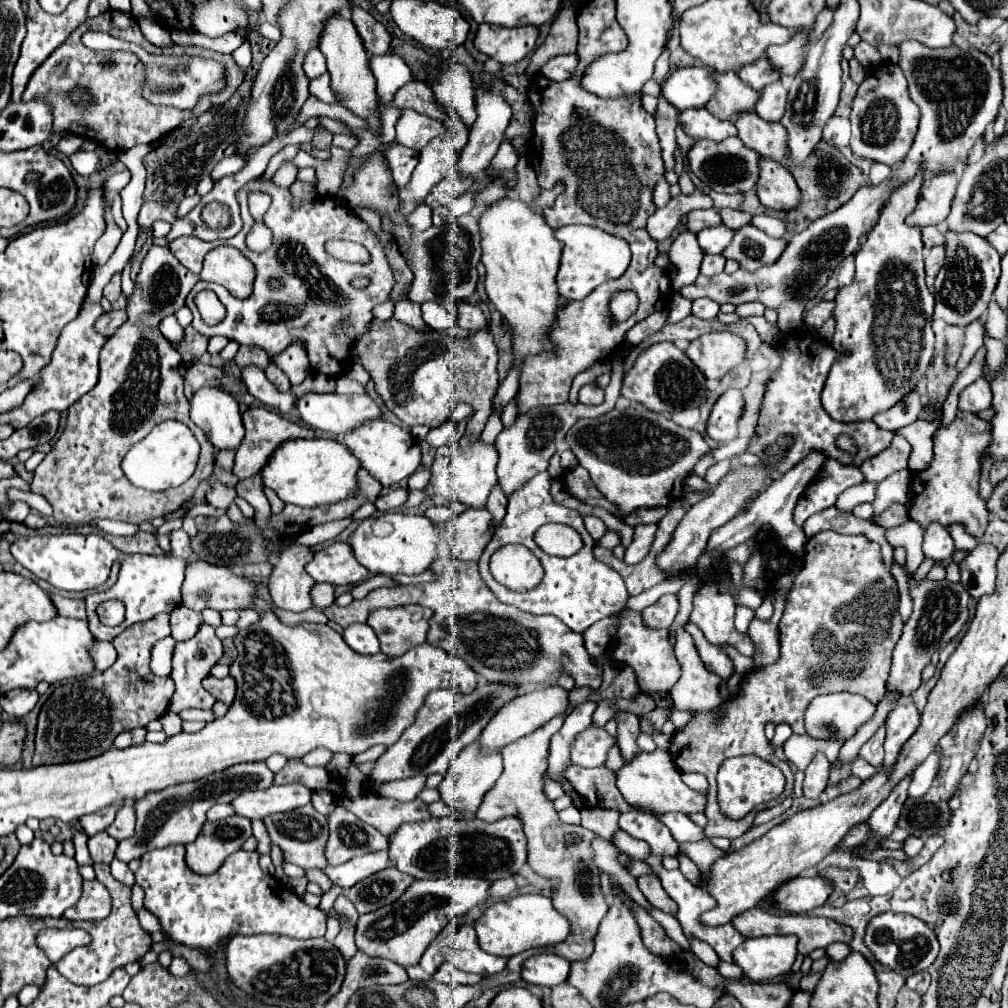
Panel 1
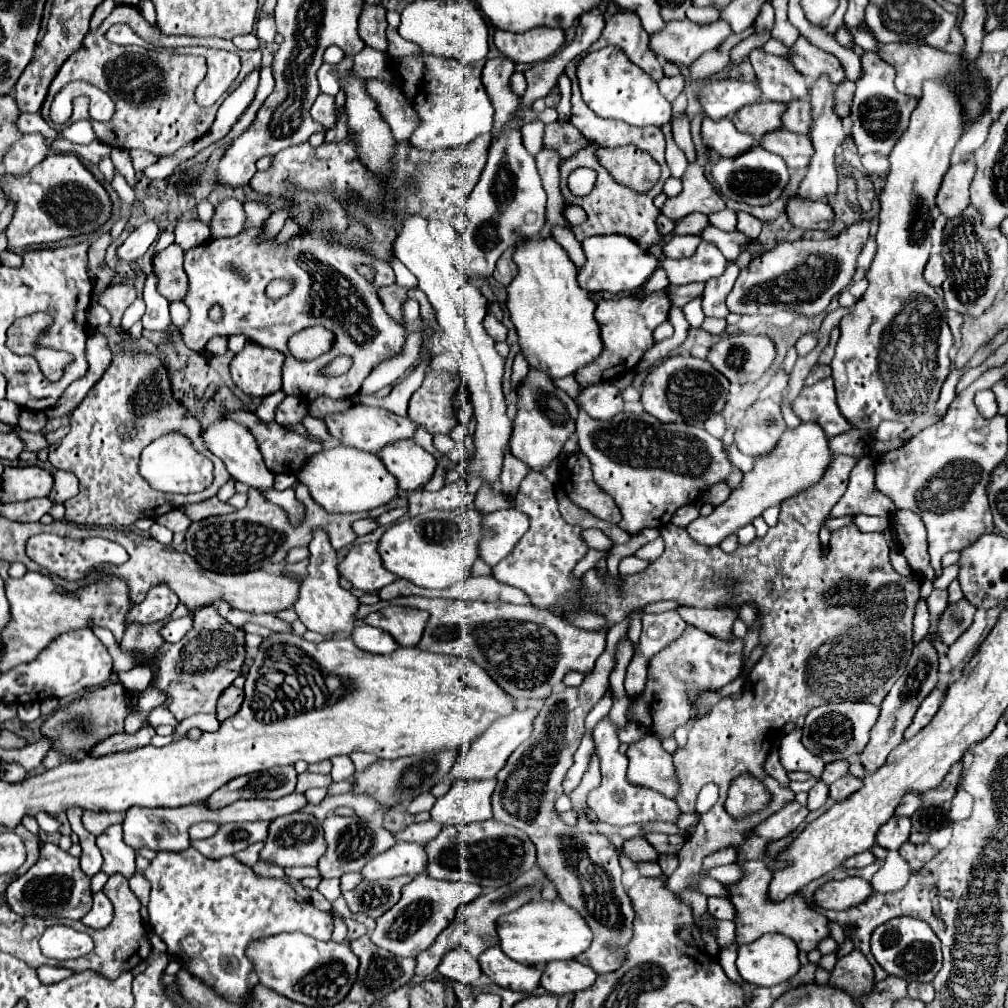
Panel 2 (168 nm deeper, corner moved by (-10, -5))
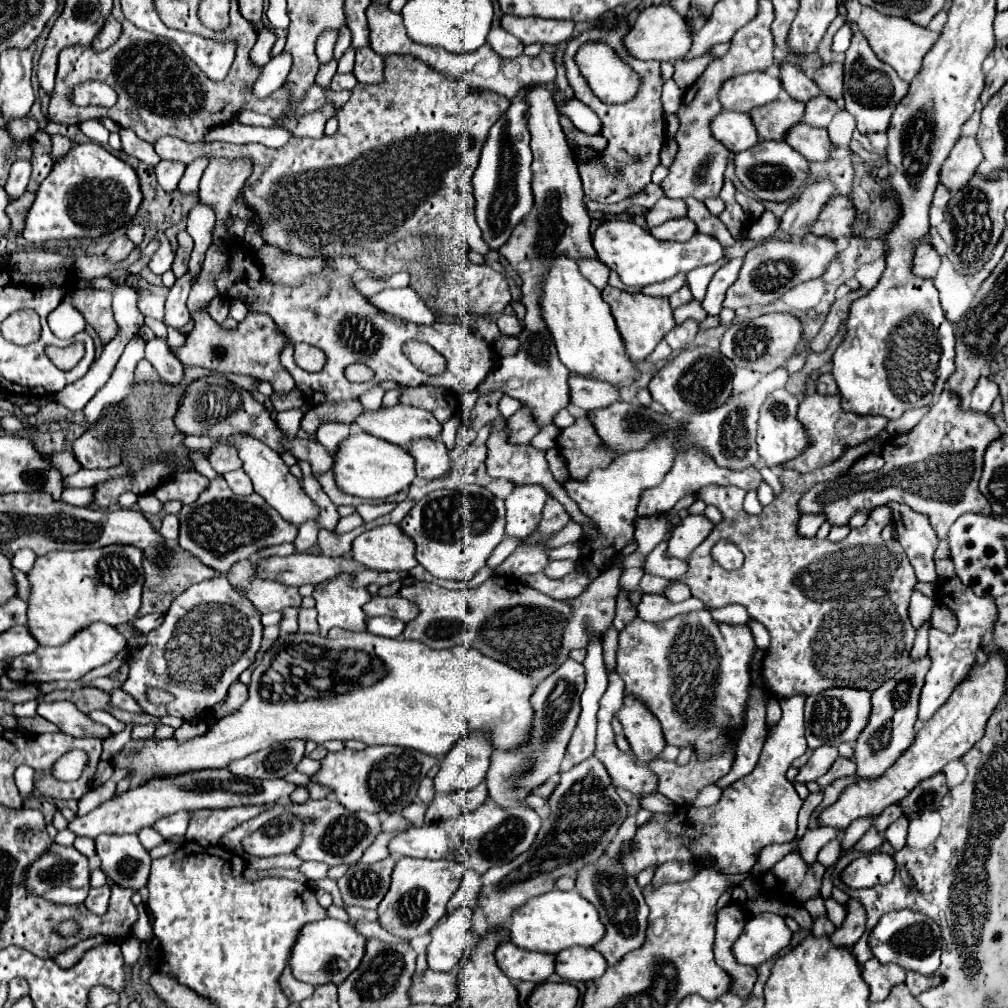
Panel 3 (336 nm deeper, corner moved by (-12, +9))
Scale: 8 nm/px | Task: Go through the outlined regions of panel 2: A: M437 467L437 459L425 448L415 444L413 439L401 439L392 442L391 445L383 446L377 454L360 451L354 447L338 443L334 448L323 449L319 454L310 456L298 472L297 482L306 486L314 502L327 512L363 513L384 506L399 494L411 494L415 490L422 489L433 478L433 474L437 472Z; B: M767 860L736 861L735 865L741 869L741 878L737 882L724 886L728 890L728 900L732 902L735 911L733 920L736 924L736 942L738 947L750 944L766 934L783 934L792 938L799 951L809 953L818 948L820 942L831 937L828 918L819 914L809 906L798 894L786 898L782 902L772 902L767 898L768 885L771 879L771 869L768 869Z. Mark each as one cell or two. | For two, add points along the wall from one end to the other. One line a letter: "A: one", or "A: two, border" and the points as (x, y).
A: two, border (377, 454), (390, 474), (402, 493)
B: one

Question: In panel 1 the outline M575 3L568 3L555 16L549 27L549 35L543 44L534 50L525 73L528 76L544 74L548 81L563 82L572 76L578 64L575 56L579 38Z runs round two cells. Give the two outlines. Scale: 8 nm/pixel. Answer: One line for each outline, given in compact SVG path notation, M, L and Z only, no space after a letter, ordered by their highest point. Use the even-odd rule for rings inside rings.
M568 3L555 16L549 27L549 35L543 44L534 50L525 73L528 76L539 74L541 67L557 56L574 55L579 38L576 19L578 11L575 3Z
M575 55L553 57L541 67L539 74L544 74L548 81L563 82L572 76L577 64L578 57Z

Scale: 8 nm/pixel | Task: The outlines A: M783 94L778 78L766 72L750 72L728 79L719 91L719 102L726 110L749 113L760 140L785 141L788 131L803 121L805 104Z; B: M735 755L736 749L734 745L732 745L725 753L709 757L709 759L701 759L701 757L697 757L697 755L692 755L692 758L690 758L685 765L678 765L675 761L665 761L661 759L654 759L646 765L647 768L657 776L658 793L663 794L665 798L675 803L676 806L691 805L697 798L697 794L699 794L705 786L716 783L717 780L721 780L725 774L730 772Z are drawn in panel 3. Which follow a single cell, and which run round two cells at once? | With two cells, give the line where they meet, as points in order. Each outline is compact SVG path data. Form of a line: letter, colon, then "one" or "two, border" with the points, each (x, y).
A: two, border (783, 95), (769, 103), (754, 107), (749, 113)
B: one

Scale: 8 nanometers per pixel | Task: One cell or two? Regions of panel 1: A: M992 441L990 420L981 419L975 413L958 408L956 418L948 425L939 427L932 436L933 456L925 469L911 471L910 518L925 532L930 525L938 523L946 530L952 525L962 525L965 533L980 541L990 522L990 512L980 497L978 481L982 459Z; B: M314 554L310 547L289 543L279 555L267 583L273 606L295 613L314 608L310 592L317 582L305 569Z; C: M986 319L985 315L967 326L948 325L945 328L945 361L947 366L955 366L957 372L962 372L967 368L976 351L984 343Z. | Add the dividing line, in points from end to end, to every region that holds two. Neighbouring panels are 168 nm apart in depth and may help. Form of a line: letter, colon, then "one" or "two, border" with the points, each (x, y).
A: one
B: one
C: two, border (965, 326), (964, 340), (955, 366)

